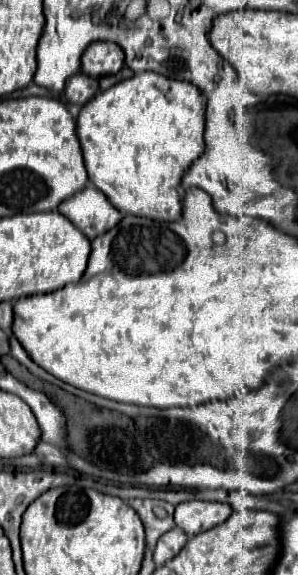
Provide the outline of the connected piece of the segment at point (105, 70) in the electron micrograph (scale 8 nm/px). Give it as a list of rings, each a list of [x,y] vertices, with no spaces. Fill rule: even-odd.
[[[112,41],[92,43],[82,55],[82,73],[90,77],[116,75],[124,67],[124,51]]]

